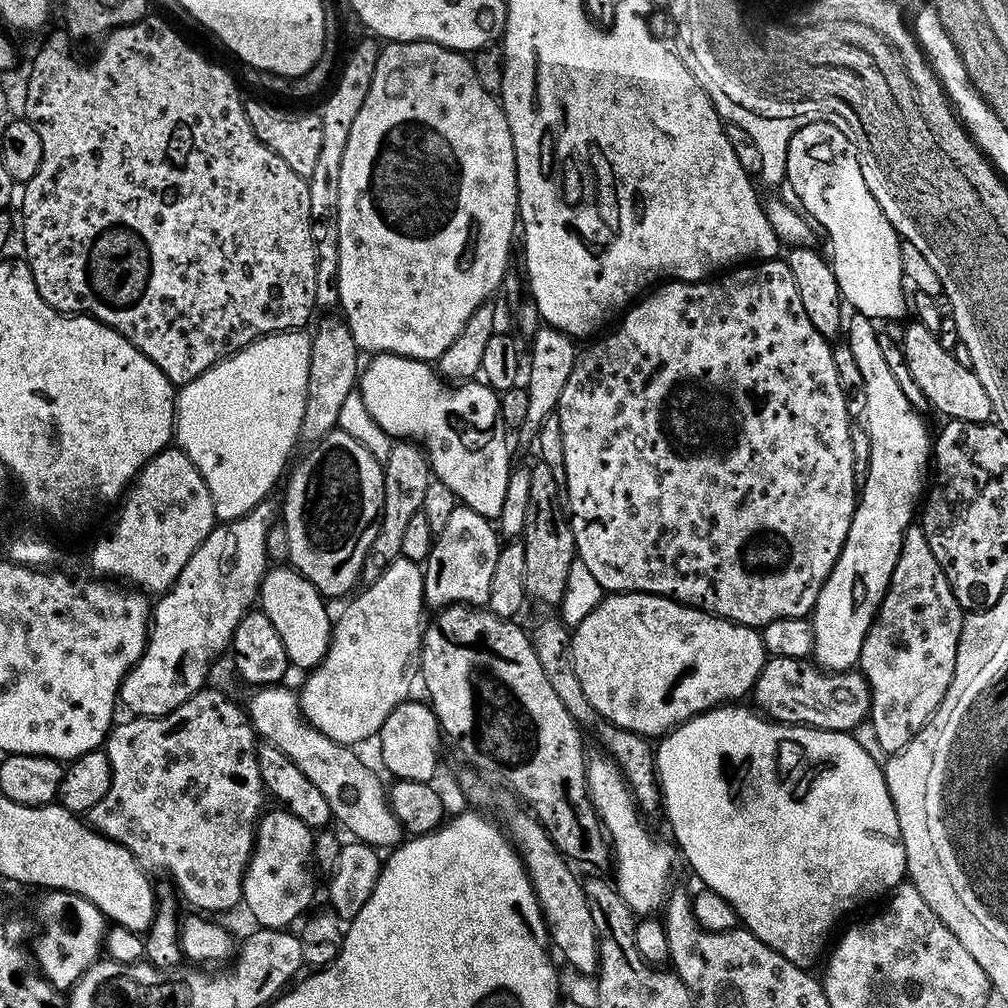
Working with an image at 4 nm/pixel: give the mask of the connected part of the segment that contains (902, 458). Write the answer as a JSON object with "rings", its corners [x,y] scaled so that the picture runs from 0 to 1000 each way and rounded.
{"rings":[[[845,312],[845,314],[843,314],[842,317],[840,314],[839,339],[843,343],[843,348],[847,351],[848,357],[851,358],[851,367],[855,367],[855,379],[857,380],[857,386],[859,387],[859,403],[857,404],[856,416],[858,418],[861,417],[861,430],[859,430],[859,436],[861,438],[861,469],[855,474],[855,483],[852,485],[849,505],[847,506],[845,517],[843,518],[843,530],[839,530],[839,538],[835,542],[835,550],[829,556],[827,563],[823,565],[823,569],[819,573],[819,577],[815,581],[815,585],[810,594],[810,602],[807,603],[804,608],[806,634],[808,636],[808,655],[813,662],[821,667],[839,667],[850,662],[853,646],[855,645],[855,637],[859,633],[861,623],[865,620],[865,616],[869,613],[869,607],[873,604],[873,598],[881,584],[885,566],[891,558],[891,550],[893,549],[893,543],[895,542],[897,527],[901,525],[902,520],[906,519],[907,512],[905,512],[905,507],[907,507],[908,504],[910,507],[911,497],[915,492],[915,484],[913,488],[913,460],[919,459],[920,456],[922,459],[923,445],[927,440],[926,434],[924,432],[921,434],[921,425],[917,422],[917,417],[915,415],[917,413],[914,412],[912,408],[905,405],[903,399],[899,397],[899,393],[895,391],[895,386],[891,383],[890,376],[887,375],[886,371],[883,371],[883,366],[879,363],[878,354],[871,343],[871,335],[869,334],[870,328],[870,322],[859,313]]]}

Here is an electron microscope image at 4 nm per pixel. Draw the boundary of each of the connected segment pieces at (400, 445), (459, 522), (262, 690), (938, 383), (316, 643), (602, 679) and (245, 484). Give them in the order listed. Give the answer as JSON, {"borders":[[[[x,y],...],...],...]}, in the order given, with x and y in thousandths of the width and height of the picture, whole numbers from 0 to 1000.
{"borders":[[[[393,438],[385,447],[385,455],[380,457],[381,465],[381,501],[377,503],[377,515],[373,525],[371,538],[367,538],[367,546],[361,555],[357,566],[357,575],[362,580],[375,577],[379,569],[383,569],[383,562],[387,558],[398,555],[399,533],[403,531],[403,521],[411,510],[417,508],[419,493],[423,490],[423,482],[430,476],[429,464],[425,460],[425,451],[413,438]]],[[[454,502],[446,510],[442,522],[432,529],[425,555],[419,561],[421,568],[421,598],[436,605],[448,599],[483,600],[486,572],[498,543],[497,533],[489,517],[465,504]]],[[[255,682],[251,686],[254,688],[247,692],[246,698],[244,697],[246,713],[249,714],[250,722],[253,724],[255,731],[259,735],[270,738],[276,744],[280,744],[280,748],[284,748],[284,752],[288,752],[288,756],[292,756],[292,760],[296,760],[296,764],[300,764],[300,768],[304,768],[304,772],[308,772],[308,776],[312,776],[312,780],[315,780],[315,784],[319,784],[323,796],[327,796],[327,804],[332,816],[334,818],[337,816],[349,828],[346,830],[352,831],[358,837],[367,837],[374,843],[385,843],[396,838],[399,833],[399,822],[395,812],[389,806],[389,801],[385,798],[383,778],[380,778],[349,747],[352,745],[348,741],[332,738],[330,734],[323,732],[323,728],[319,728],[313,722],[309,722],[305,714],[298,709],[298,696],[295,688],[291,684],[289,687],[288,684],[282,682]]],[[[912,319],[902,320],[898,324],[896,348],[899,363],[908,379],[914,384],[915,391],[920,395],[922,402],[937,412],[940,417],[957,417],[974,421],[985,416],[982,395],[968,369],[964,370],[959,365],[959,360],[951,361],[938,346],[933,342],[933,333],[930,330],[919,327]]],[[[270,562],[262,569],[258,578],[256,603],[272,617],[280,641],[284,641],[287,660],[294,659],[301,665],[309,665],[317,658],[323,649],[325,636],[329,634],[330,612],[325,612],[322,592],[300,568],[289,562]]],[[[613,587],[600,590],[596,599],[589,601],[577,617],[573,617],[566,624],[567,628],[567,656],[569,657],[569,669],[573,669],[573,677],[577,677],[577,685],[581,692],[585,692],[585,700],[594,708],[595,713],[602,714],[604,718],[620,722],[626,726],[632,726],[640,732],[658,731],[660,728],[679,718],[685,712],[694,709],[695,706],[703,706],[705,702],[713,702],[723,696],[734,696],[737,690],[745,688],[750,673],[761,655],[758,632],[753,624],[746,623],[742,619],[733,619],[727,615],[721,615],[715,611],[708,611],[705,607],[698,607],[695,603],[686,603],[684,599],[677,599],[673,595],[667,595],[663,591],[653,591],[650,587]]],[[[305,328],[273,329],[270,333],[262,333],[251,341],[245,341],[240,348],[219,357],[192,375],[192,379],[178,386],[173,437],[187,451],[188,458],[192,458],[196,470],[200,470],[212,494],[215,517],[225,518],[244,510],[252,501],[267,495],[266,487],[274,479],[279,479],[287,459],[286,447],[296,440],[304,403],[309,346],[310,335]]]]}

